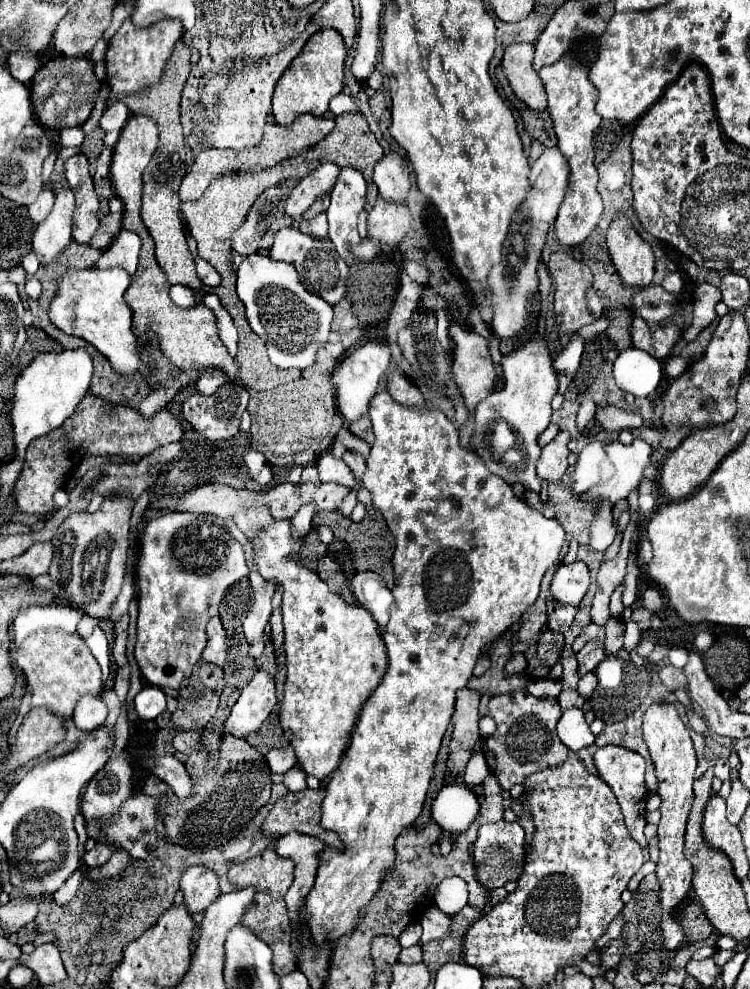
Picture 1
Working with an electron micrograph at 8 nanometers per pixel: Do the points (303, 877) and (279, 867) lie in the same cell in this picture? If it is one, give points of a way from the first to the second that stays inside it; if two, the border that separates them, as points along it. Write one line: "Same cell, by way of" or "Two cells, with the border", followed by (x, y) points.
Two cells, with the border (274, 851), (280, 857), (290, 858), (295, 865), (292, 886), (284, 897), (287, 914), (291, 922)

